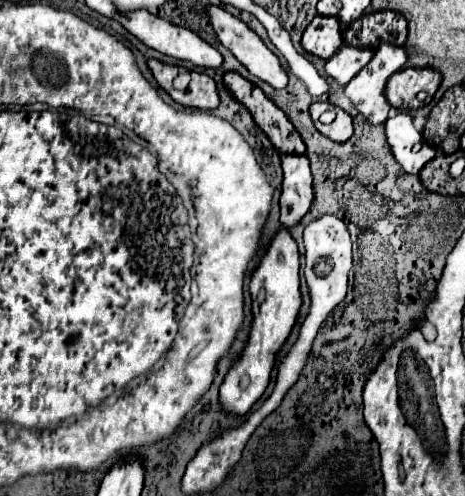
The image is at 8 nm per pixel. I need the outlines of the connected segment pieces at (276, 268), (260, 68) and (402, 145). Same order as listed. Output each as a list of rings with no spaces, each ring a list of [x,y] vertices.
[[[282,227],[276,231],[276,235],[270,241],[270,247],[266,249],[258,267],[250,275],[248,287],[252,297],[252,327],[238,361],[230,367],[228,375],[220,385],[220,403],[228,413],[244,415],[268,387],[274,355],[290,335],[302,303],[298,267],[298,245],[292,239],[290,231]]]
[[[212,5],[208,7],[208,17],[210,17],[210,23],[214,25],[214,31],[216,31],[220,43],[222,43],[226,49],[230,49],[230,51],[234,53],[234,57],[236,57],[252,75],[256,75],[258,79],[266,81],[266,83],[272,85],[274,89],[284,89],[284,87],[288,85],[288,73],[282,69],[278,57],[264,45],[264,41],[262,41],[246,23],[242,23],[240,19],[236,19],[236,17],[230,15],[228,11],[224,11],[224,9],[220,9],[220,7],[212,7]]]
[[[398,111],[386,121],[386,135],[396,161],[402,165],[406,173],[418,175],[420,169],[436,155],[436,149],[430,145],[424,145],[418,153],[412,153],[414,143],[422,141],[424,137],[422,137],[422,131],[414,127],[412,117],[404,111]]]

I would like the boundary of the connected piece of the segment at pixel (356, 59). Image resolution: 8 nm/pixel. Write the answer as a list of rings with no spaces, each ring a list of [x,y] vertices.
[[[342,45],[342,49],[338,49],[338,53],[326,61],[326,73],[340,85],[346,85],[372,59],[372,55],[374,49]]]

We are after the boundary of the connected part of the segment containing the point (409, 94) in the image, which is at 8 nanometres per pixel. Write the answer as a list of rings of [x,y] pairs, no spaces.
[[[406,67],[390,77],[386,85],[386,97],[396,109],[418,109],[434,97],[440,83],[442,75],[436,69]]]

